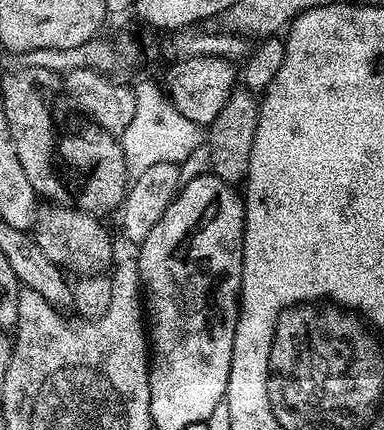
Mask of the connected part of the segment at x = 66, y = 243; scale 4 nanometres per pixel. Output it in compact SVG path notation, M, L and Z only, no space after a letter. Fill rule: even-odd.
M52 202L40 205L35 214L31 229L34 242L55 262L57 267L74 277L100 276L114 267L113 240L109 232L100 224L98 217L91 212L80 212L72 206L62 206Z

